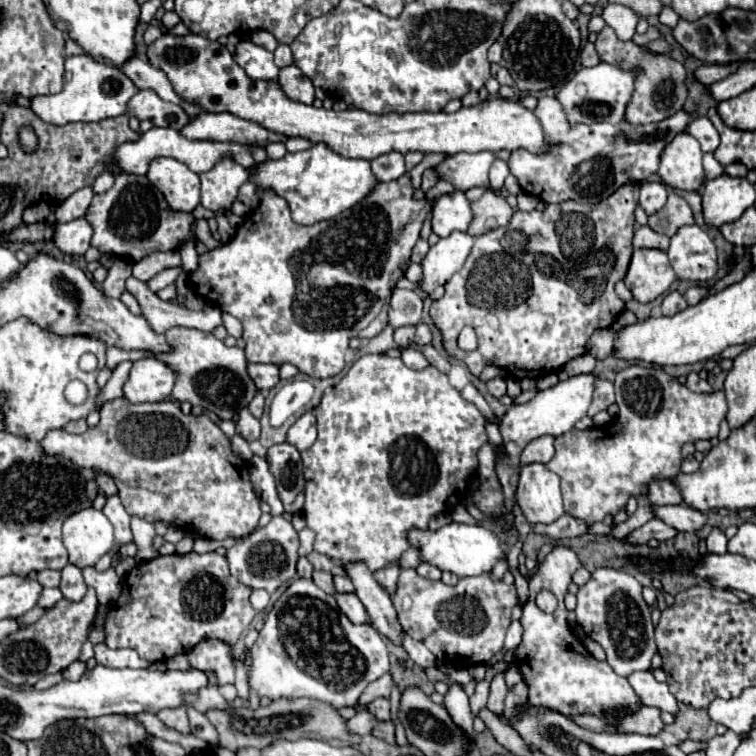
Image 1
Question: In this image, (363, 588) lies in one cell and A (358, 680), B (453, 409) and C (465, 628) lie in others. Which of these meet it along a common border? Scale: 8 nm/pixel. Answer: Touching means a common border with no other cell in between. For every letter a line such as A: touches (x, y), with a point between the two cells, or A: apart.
A: touches (374, 628)
B: touches (361, 561)
C: touches (395, 611)

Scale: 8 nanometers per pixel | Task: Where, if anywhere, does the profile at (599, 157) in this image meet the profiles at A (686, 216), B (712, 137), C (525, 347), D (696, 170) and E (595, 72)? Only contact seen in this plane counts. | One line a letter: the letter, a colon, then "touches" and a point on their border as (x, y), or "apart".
A: apart
B: touches (688, 123)
C: touches (595, 202)
D: touches (664, 149)
E: touches (581, 123)

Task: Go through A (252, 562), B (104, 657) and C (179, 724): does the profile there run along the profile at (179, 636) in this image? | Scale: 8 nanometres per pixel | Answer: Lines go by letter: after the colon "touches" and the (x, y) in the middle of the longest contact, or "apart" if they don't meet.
A: touches (236, 576)
B: touches (124, 649)
C: apart

